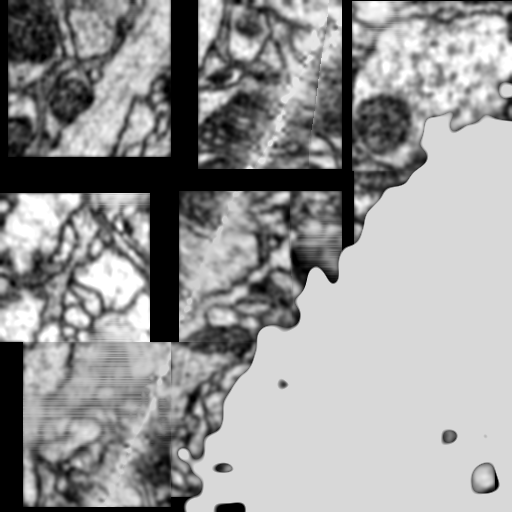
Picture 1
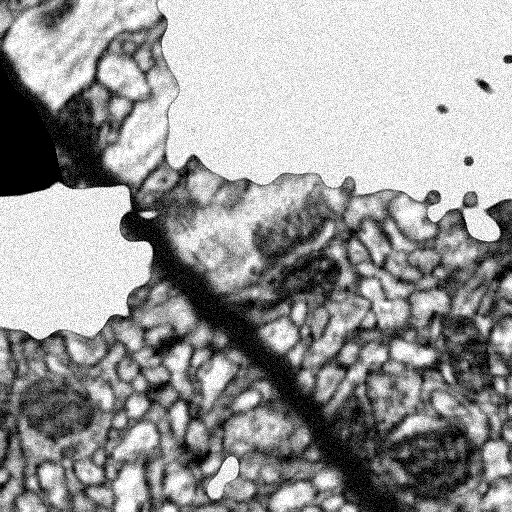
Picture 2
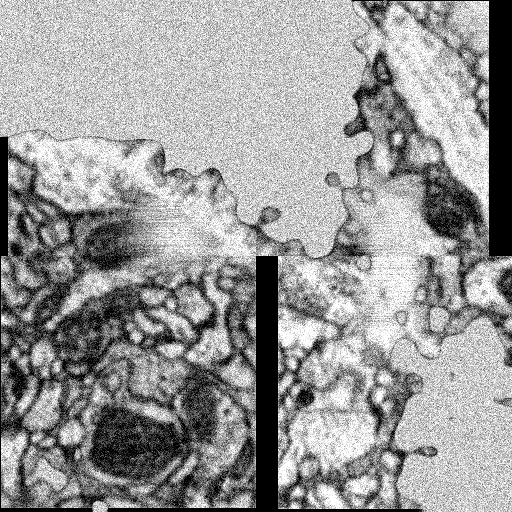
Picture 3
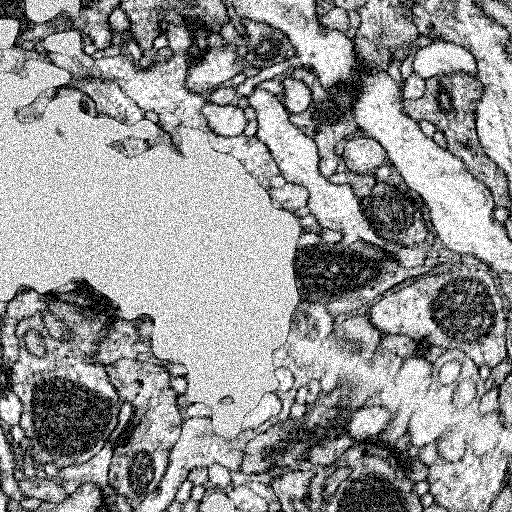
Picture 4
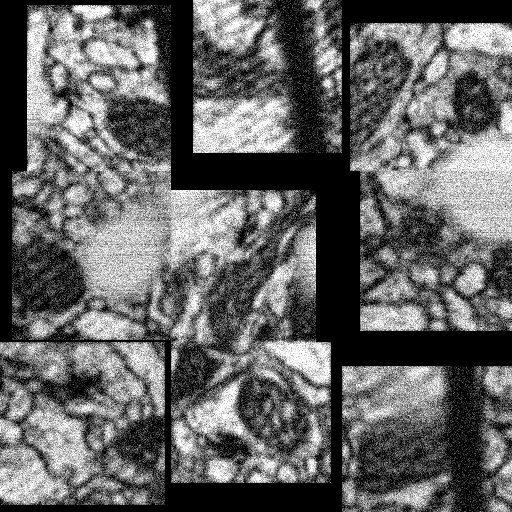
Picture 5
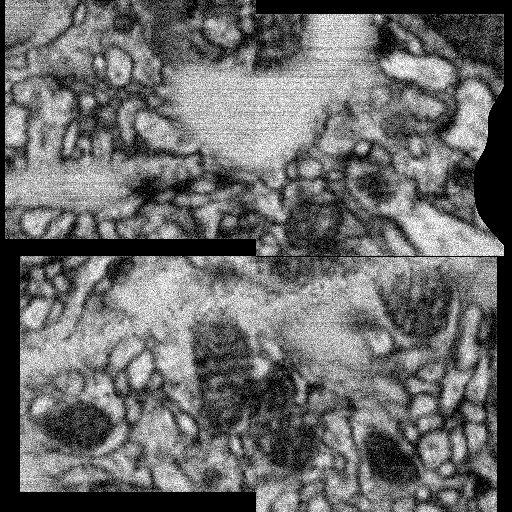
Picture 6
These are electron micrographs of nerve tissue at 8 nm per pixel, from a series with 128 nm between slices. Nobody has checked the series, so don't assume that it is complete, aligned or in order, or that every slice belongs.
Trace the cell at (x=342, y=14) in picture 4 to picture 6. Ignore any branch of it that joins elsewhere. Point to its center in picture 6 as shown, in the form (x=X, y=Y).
(x=220, y=28)

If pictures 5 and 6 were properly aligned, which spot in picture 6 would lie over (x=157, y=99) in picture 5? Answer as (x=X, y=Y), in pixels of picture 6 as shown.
(x=82, y=393)

